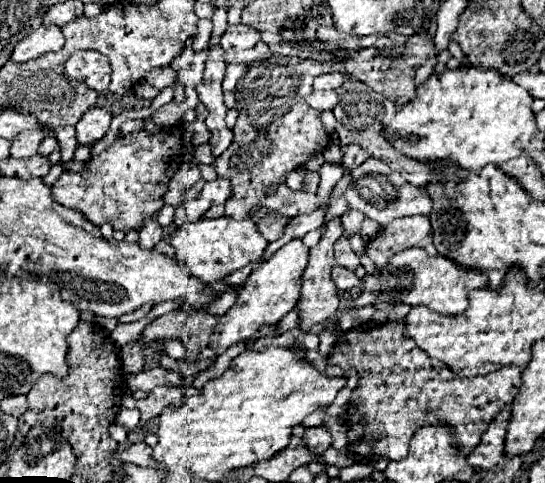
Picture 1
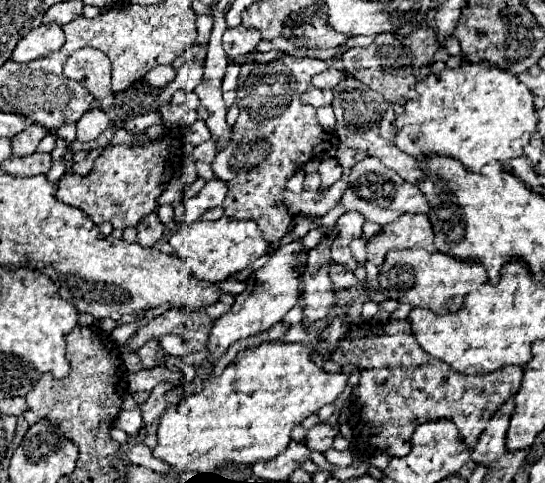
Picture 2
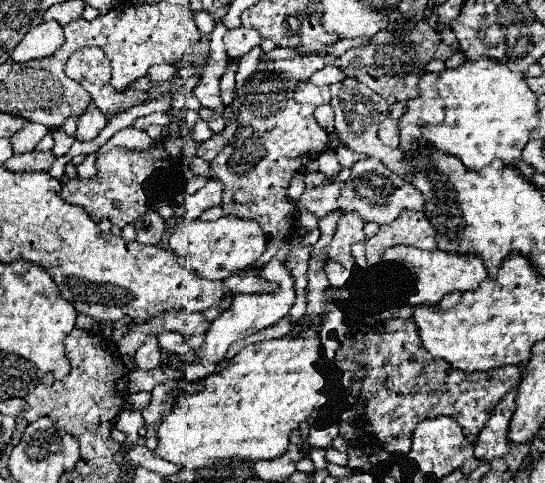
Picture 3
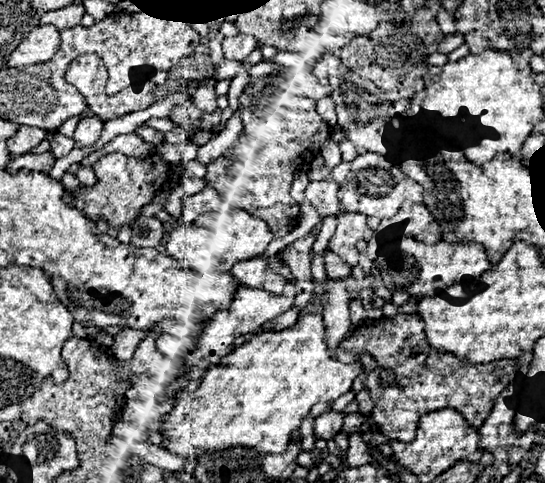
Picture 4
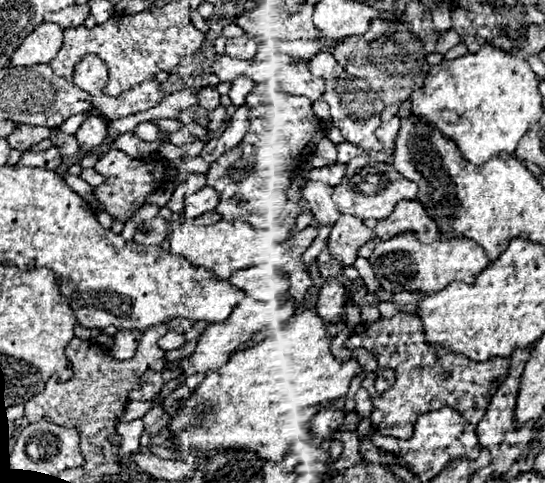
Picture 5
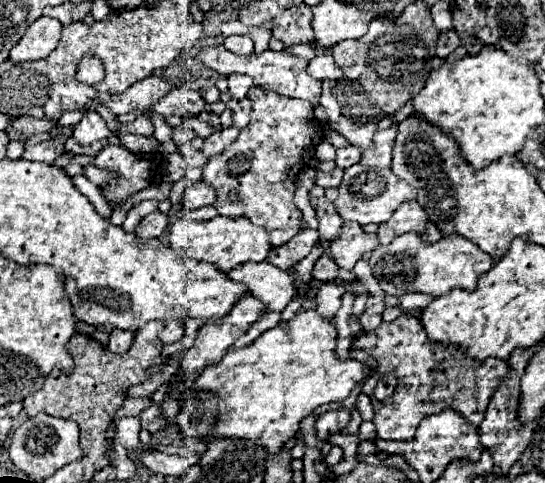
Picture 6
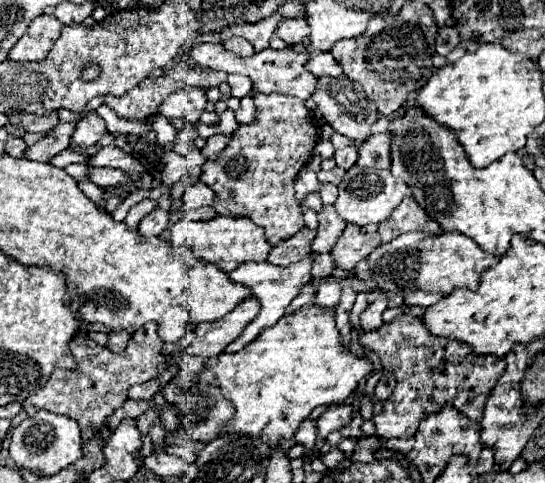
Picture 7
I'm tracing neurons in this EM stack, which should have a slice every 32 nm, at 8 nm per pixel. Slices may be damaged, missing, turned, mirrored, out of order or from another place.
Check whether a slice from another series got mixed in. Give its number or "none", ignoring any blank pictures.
none

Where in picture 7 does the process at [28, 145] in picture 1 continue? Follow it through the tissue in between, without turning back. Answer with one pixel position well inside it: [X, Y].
[20, 123]

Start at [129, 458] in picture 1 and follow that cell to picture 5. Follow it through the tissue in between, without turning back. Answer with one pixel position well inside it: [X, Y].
[172, 472]

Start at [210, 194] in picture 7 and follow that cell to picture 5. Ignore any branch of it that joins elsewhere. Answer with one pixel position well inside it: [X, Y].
[207, 201]

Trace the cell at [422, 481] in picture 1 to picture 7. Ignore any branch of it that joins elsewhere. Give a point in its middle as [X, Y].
[443, 435]

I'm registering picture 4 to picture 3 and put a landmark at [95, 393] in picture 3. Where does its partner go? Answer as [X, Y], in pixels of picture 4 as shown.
[92, 398]

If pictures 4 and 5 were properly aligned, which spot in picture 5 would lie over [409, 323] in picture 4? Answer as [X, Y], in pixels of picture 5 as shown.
[405, 323]

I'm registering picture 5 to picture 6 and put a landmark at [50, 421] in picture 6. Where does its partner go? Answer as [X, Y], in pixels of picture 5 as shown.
[51, 426]

